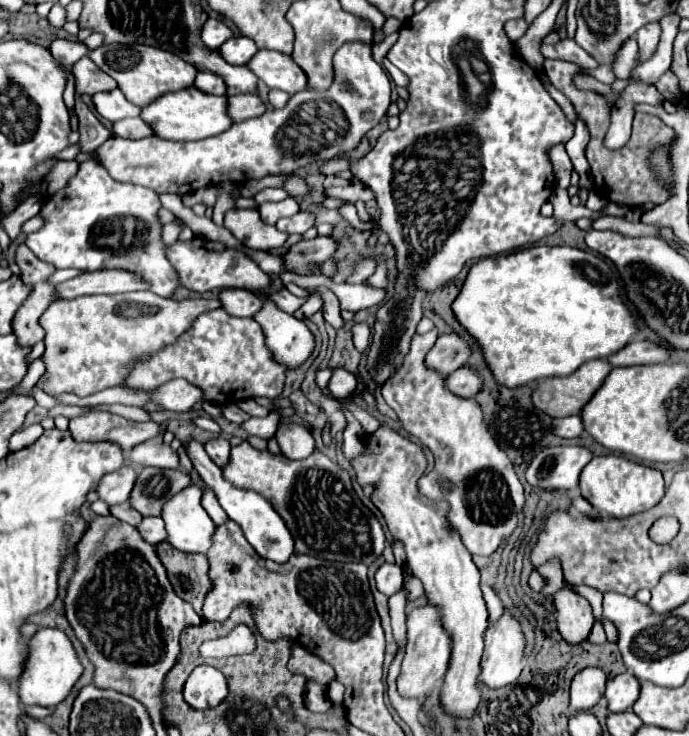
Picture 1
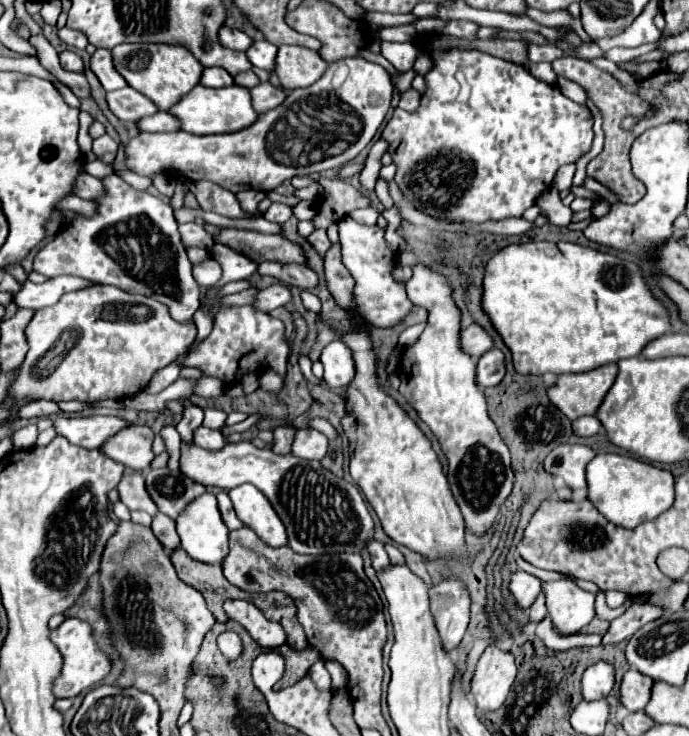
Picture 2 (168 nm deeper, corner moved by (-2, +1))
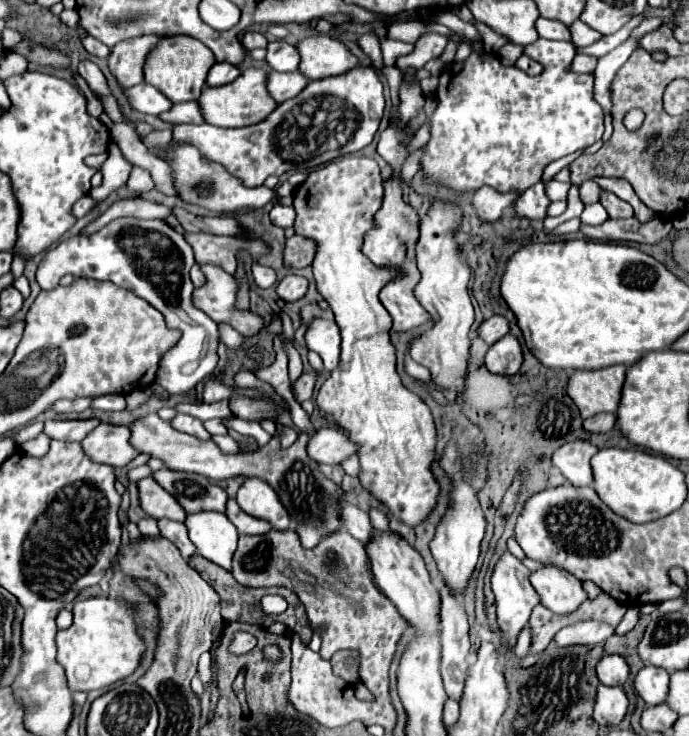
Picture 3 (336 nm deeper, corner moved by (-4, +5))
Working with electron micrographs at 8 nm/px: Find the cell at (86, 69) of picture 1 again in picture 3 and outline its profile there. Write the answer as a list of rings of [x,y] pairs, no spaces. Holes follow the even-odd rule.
[[[141,36],[127,42],[119,42],[117,46],[111,48],[107,66],[117,78],[121,88],[143,82],[143,60],[157,40],[159,36]]]

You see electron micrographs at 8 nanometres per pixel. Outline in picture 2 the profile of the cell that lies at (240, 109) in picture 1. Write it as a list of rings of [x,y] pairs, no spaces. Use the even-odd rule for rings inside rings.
[[[259,82],[255,88],[251,88],[251,98],[253,98],[253,108],[263,114],[269,112],[271,108],[277,108],[287,92],[283,86],[273,86],[271,82]]]

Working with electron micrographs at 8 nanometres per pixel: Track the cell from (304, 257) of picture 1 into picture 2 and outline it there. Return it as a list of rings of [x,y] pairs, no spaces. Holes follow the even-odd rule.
[[[207,222],[203,226],[217,244],[225,244],[225,246],[233,248],[257,264],[261,264],[265,260],[305,264],[305,256],[303,256],[301,248],[279,234],[261,234],[261,232],[251,232],[251,230],[219,228],[219,226],[207,224]]]

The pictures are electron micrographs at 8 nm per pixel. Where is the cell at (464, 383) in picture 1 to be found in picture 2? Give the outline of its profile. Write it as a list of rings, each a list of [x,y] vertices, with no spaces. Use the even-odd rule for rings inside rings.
[[[491,348],[481,356],[477,364],[477,384],[479,386],[497,386],[505,376],[505,356],[499,348]]]

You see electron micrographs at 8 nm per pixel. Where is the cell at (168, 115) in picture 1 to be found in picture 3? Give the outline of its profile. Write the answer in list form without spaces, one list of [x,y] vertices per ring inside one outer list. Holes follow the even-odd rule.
[[[247,68],[231,84],[217,86],[217,88],[205,86],[201,92],[201,98],[197,100],[205,122],[211,126],[221,126],[221,128],[243,128],[243,126],[251,126],[251,124],[265,120],[277,108],[277,102],[271,100],[271,96],[267,94],[265,76],[267,76],[267,72],[263,72],[263,70]]]

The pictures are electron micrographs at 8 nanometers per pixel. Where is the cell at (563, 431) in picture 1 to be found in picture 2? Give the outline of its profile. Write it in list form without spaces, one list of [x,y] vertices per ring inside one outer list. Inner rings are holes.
[[[585,416],[585,418],[577,418],[573,422],[573,432],[577,436],[595,436],[601,428],[601,422],[597,416]]]

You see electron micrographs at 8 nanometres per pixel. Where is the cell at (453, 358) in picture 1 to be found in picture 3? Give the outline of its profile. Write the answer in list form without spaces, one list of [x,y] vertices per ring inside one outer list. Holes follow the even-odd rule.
[[[491,316],[489,320],[485,320],[479,328],[477,334],[481,340],[485,340],[489,346],[495,344],[499,338],[503,338],[509,332],[509,324],[503,316]]]

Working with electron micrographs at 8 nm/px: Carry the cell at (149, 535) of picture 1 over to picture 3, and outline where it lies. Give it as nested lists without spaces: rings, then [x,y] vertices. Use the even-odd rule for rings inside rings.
[[[161,518],[159,520],[159,532],[179,548],[179,552],[185,560],[195,554],[195,546],[191,544],[191,540],[187,536],[187,528],[183,526],[183,522]]]

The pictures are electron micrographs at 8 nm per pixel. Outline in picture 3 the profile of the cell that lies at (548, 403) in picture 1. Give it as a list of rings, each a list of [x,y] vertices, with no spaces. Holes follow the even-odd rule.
[[[607,366],[601,370],[577,370],[571,374],[567,394],[579,408],[581,418],[617,410],[625,370],[625,366]]]

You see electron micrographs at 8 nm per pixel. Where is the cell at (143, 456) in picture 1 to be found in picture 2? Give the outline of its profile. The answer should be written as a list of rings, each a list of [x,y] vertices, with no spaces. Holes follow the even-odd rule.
[[[127,426],[125,430],[113,434],[99,452],[131,470],[145,472],[155,458],[151,450],[153,436],[155,434],[147,426]]]

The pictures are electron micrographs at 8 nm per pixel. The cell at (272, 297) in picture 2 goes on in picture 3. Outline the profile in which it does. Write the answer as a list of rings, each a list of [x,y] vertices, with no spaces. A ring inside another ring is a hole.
[[[285,276],[277,286],[275,286],[275,292],[281,300],[285,302],[297,302],[299,298],[305,296],[307,292],[307,280],[303,276]]]

